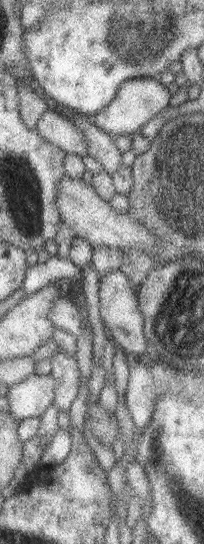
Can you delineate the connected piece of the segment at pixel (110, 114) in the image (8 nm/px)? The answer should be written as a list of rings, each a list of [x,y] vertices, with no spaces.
[[[158,78],[127,79],[118,86],[114,98],[91,119],[98,129],[105,131],[112,137],[136,134],[141,125],[168,107],[170,97],[171,93],[160,84]]]

